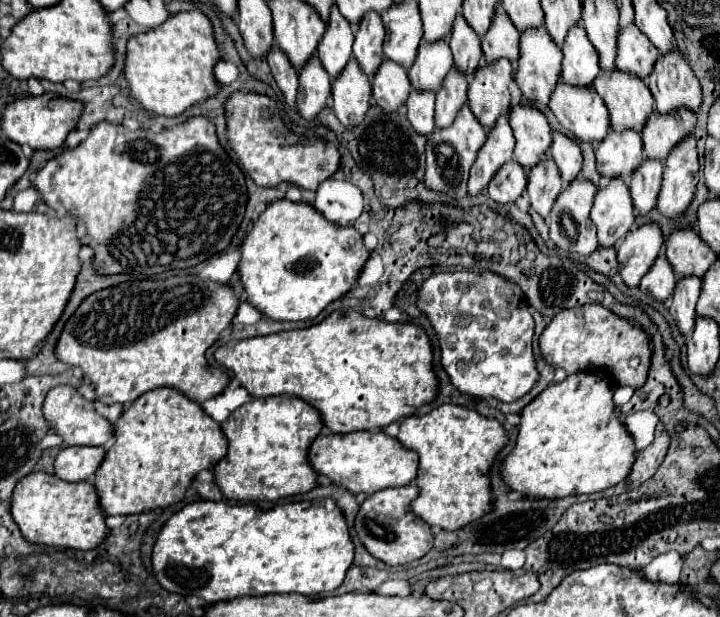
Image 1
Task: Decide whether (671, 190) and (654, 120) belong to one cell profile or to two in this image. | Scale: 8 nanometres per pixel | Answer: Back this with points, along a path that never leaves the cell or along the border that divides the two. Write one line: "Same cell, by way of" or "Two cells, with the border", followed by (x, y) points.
Two cells, with the border (663, 163), (667, 161), (668, 156), (680, 145), (680, 142), (687, 140), (689, 137), (691, 137), (691, 135), (693, 135)

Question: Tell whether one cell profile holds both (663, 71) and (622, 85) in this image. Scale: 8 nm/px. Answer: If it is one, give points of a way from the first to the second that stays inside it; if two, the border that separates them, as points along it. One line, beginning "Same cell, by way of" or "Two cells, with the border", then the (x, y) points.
Two cells, with the border (646, 82), (655, 100), (655, 113)

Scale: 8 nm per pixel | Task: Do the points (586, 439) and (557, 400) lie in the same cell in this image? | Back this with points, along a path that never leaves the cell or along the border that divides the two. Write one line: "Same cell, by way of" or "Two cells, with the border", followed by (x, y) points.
Same cell, by way of (574, 433)

